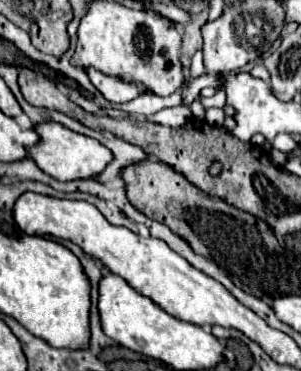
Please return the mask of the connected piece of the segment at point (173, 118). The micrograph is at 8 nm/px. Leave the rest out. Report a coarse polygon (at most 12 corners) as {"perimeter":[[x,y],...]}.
{"perimeter":[[188,106],[165,108],[147,120],[172,128],[183,126],[192,113]]}

